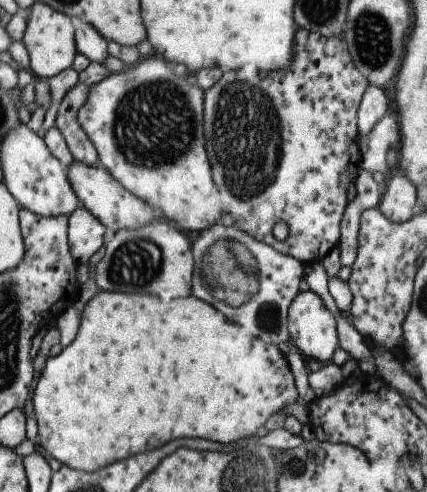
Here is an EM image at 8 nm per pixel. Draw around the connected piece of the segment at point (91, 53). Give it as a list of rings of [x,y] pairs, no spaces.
[[[72,18],[75,27],[75,40],[79,53],[83,53],[91,62],[99,64],[110,55],[107,40],[92,24],[80,18]]]

